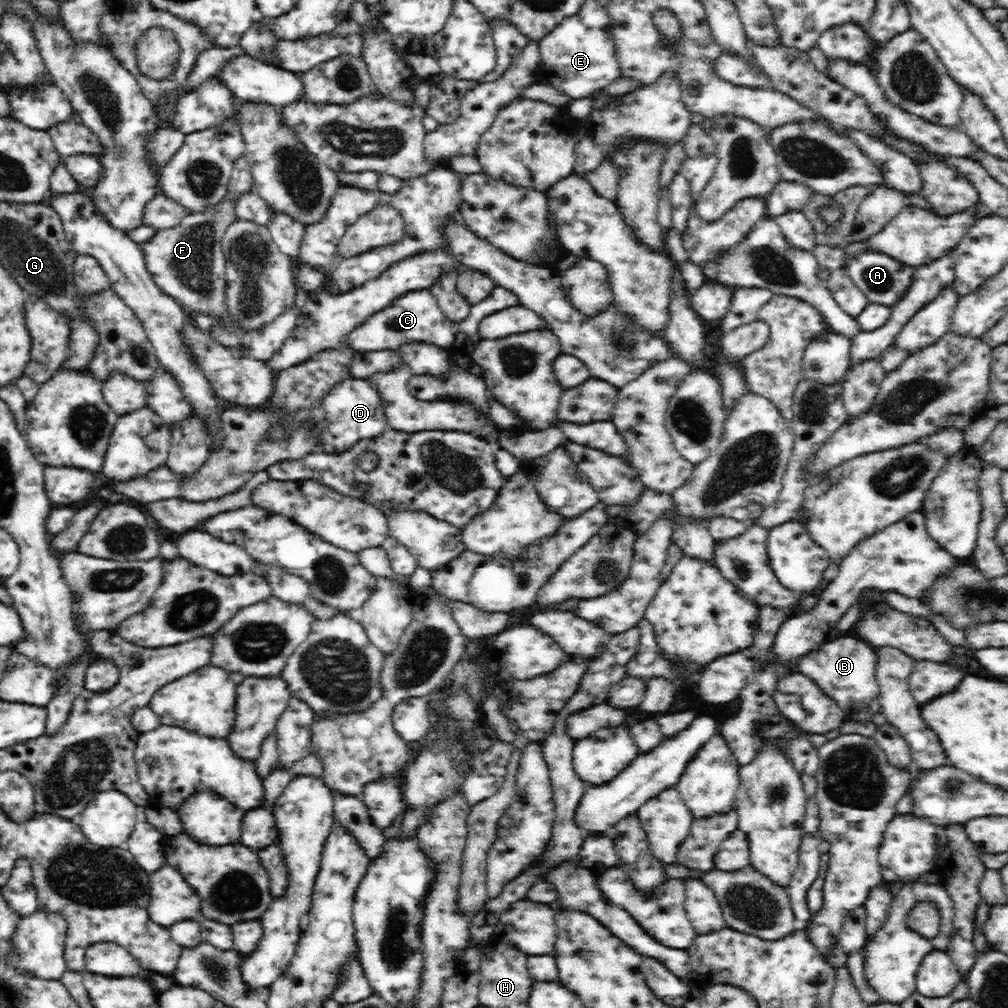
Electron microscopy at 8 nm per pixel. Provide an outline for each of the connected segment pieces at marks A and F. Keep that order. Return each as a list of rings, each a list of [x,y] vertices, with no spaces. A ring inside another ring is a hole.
[[[873,249],[847,262],[848,276],[870,303],[892,307],[913,282],[914,267]]]
[[[242,156],[236,160],[237,167],[234,168],[232,176],[227,188],[227,195],[222,203],[218,204],[216,208],[210,208],[208,212],[194,212],[188,213],[178,224],[169,229],[162,229],[157,231],[150,240],[146,240],[140,244],[142,254],[144,254],[144,260],[146,263],[146,269],[152,275],[152,280],[158,285],[163,293],[166,293],[169,297],[174,298],[182,302],[182,308],[192,315],[198,315],[201,313],[208,313],[210,317],[217,317],[224,319],[223,327],[209,331],[209,334],[213,336],[218,343],[228,347],[240,347],[241,343],[238,341],[236,334],[238,334],[238,324],[232,321],[229,310],[225,308],[225,264],[226,257],[222,253],[222,238],[225,236],[226,229],[229,224],[234,223],[237,218],[234,214],[234,204],[236,203],[238,196],[242,195],[242,192],[253,191],[253,177],[251,174],[250,166],[246,163],[245,158]]]

